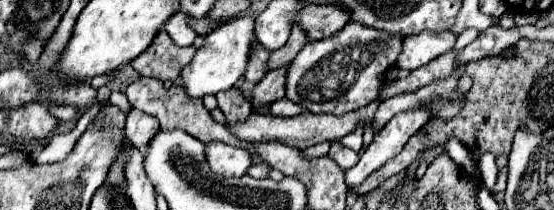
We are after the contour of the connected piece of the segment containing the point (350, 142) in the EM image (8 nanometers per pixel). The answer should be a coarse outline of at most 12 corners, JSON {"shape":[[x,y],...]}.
{"shape":[[363,126],[347,134],[341,142],[359,152],[363,148]]}

